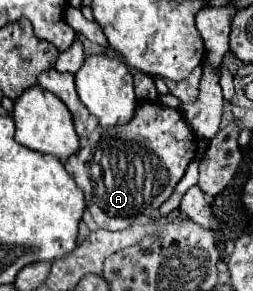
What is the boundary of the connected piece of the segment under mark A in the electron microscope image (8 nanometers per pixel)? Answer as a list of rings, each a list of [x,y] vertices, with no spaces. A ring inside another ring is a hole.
[[[51,68],[39,74],[39,84],[59,96],[73,114],[79,148],[67,158],[65,168],[71,176],[75,176],[75,182],[85,192],[87,208],[97,226],[105,230],[125,230],[141,216],[153,216],[155,210],[171,196],[175,184],[183,178],[197,152],[197,138],[187,126],[181,110],[139,102],[135,118],[127,126],[103,130],[103,126],[99,126],[99,122],[83,110],[75,92],[73,74],[61,74]],[[127,172],[131,172],[131,176],[127,176]]]

